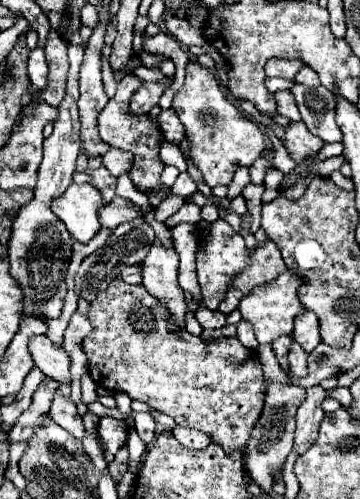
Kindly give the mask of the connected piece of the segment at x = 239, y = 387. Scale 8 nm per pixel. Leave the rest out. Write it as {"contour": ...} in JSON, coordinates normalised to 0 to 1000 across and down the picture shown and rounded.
{"contour":[[[314,561],[303,569],[303,577],[292,585],[275,585],[275,593],[253,605],[253,617],[247,617],[247,641],[258,649],[258,665],[231,681],[231,701],[247,717],[247,749],[253,758],[264,762],[269,774],[286,774],[286,778],[303,778],[314,786],[325,782],[342,782],[358,790],[364,802],[392,802],[403,810],[414,810],[419,818],[475,834],[497,854],[514,854],[514,858],[547,858],[547,862],[564,862],[575,870],[592,874],[592,886],[608,890],[625,906],[647,906],[647,902],[675,902],[686,894],[686,882],[697,874],[697,858],[708,858],[708,842],[719,842],[725,834],[725,822],[731,822],[731,741],[725,741],[725,729],[719,729],[719,717],[708,709],[708,701],[692,701],[681,697],[658,677],[608,677],[608,681],[592,681],[592,685],[564,685],[558,677],[547,673],[531,673],[525,665],[514,661],[486,661],[492,653],[475,645],[475,633],[464,625],[464,617],[453,617],[447,605],[431,609],[425,617],[425,593],[392,573],[364,573],[364,569],[347,569],[342,561]]]}

